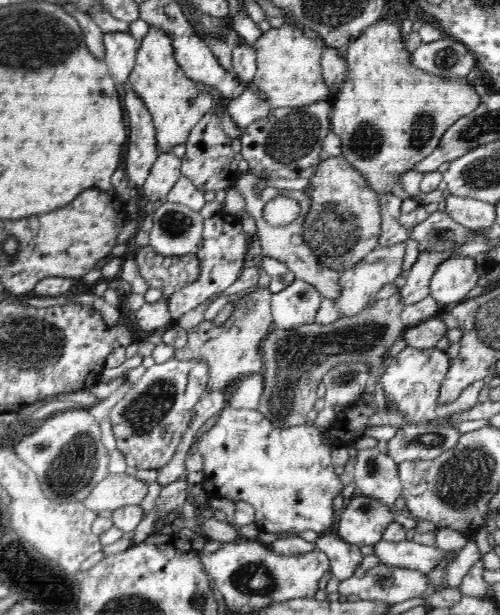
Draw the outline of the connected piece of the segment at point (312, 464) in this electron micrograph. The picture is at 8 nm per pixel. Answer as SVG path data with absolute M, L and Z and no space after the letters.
M361 397L347 406L348 411L336 416L331 427L321 432L308 423L281 428L258 409L227 405L215 425L198 441L198 453L204 461L203 489L210 499L246 501L252 505L254 523L267 533L327 531L335 523L333 499L344 487L334 470L332 449L357 442L367 427L390 425L403 429L409 424L401 411L390 404L379 410L373 400Z

